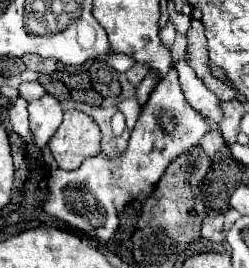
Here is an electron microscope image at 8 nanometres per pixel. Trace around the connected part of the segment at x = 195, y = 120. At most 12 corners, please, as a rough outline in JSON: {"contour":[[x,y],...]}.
{"contour":[[177,70],[127,148],[51,172],[43,210],[109,240],[133,200],[211,128]]}

